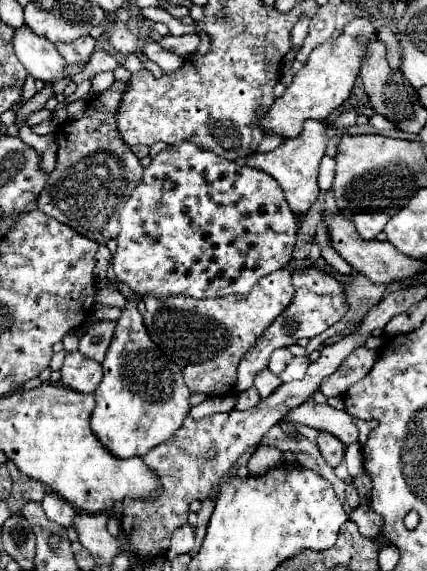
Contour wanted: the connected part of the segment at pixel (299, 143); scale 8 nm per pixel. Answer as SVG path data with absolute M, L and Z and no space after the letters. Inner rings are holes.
M310 120L308 124L304 124L304 130L300 136L290 138L290 140L282 140L282 144L276 150L264 152L264 154L250 154L250 156L236 160L236 162L242 166L264 170L266 174L270 174L284 190L286 202L290 204L292 212L302 222L306 218L306 212L312 208L312 204L316 202L316 198L320 194L316 178L318 178L318 164L320 164L324 150L326 150L326 140L328 140L326 124L318 122L318 120Z

